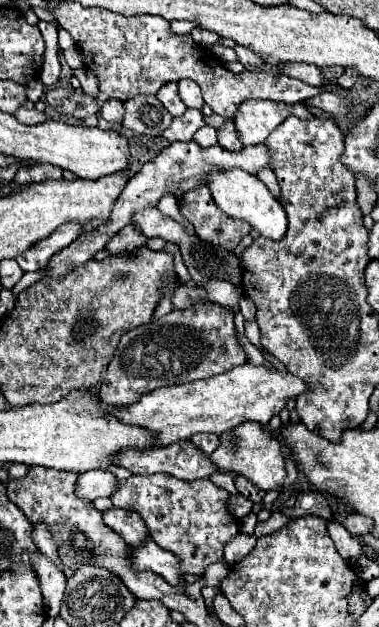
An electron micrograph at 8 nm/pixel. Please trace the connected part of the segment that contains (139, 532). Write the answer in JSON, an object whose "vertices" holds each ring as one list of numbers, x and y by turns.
{"vertices":[[110,508,102,512,102,520,106,526,110,526,114,532,118,532,128,546,140,546,150,534,138,514,132,510,120,510,120,508]]}

